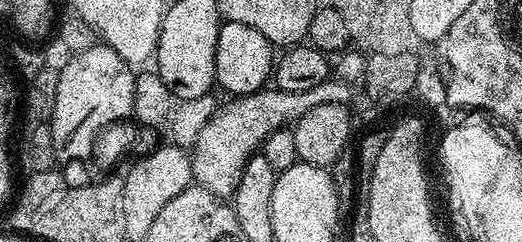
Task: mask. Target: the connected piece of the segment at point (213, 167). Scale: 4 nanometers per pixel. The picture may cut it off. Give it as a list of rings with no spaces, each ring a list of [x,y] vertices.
[[[328,77],[308,91],[283,92],[274,87],[265,87],[230,100],[231,103],[216,110],[195,141],[190,152],[192,180],[215,197],[230,198],[235,193],[245,163],[254,154],[254,146],[260,146],[273,131],[298,121],[306,111],[323,103],[350,104],[351,89],[350,82]]]

